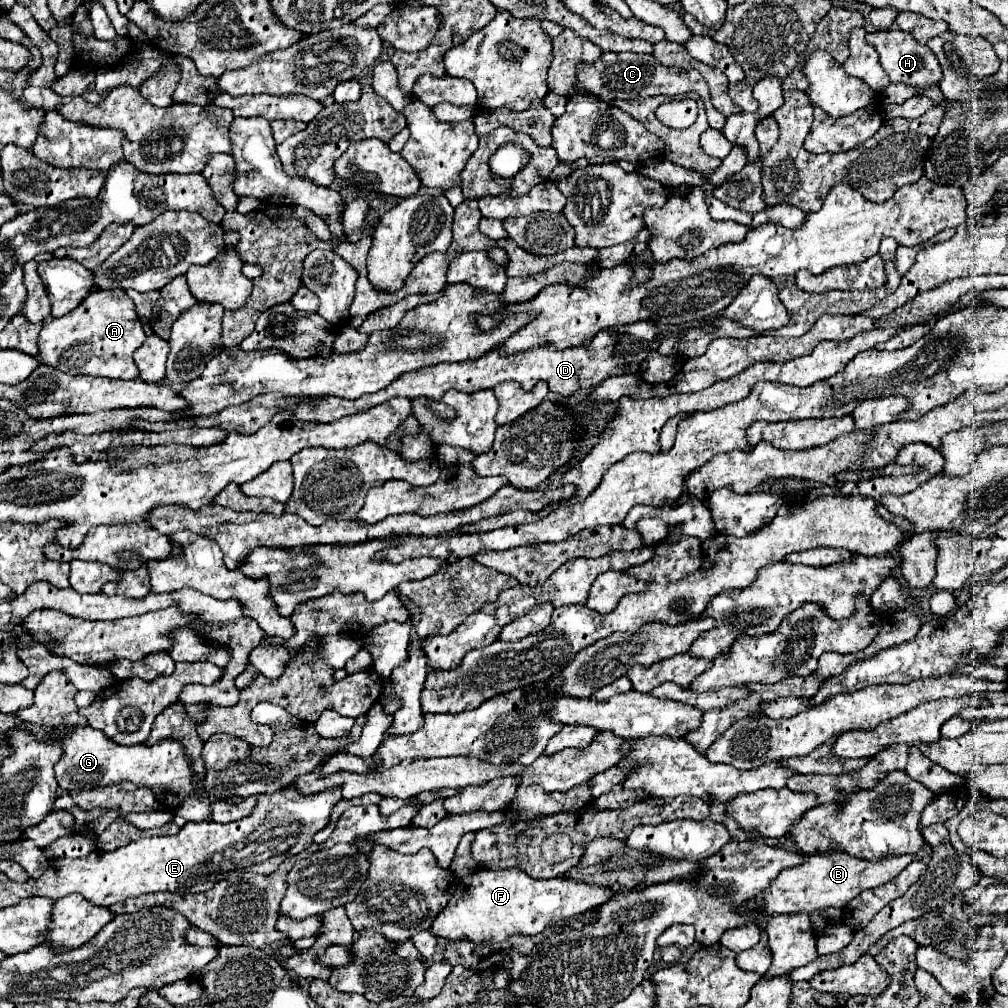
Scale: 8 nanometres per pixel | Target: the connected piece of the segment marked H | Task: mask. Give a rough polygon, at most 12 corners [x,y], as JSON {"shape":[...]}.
{"shape":[[902,30],[872,32],[892,84],[928,90],[942,68]]}

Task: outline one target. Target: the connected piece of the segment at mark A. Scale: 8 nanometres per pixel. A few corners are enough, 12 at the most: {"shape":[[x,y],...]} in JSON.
{"shape":[[124,290],[44,322],[38,358],[136,380],[146,334]]}

